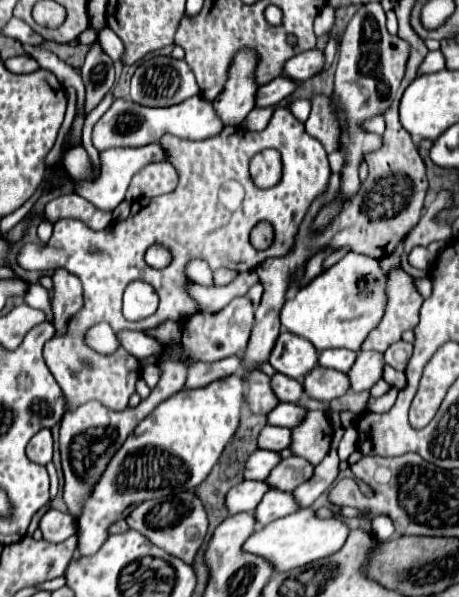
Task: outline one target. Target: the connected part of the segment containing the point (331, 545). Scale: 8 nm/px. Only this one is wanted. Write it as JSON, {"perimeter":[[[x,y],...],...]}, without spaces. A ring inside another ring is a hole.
{"perimeter":[[[308,508],[308,510],[298,510],[290,516],[278,518],[274,522],[266,524],[264,528],[258,528],[244,542],[244,550],[268,558],[276,570],[284,572],[284,570],[300,568],[304,564],[310,564],[314,560],[320,560],[320,558],[334,554],[346,542],[348,532],[350,532],[350,528],[346,526],[344,520],[340,520],[340,518],[318,518],[316,510]]]}

